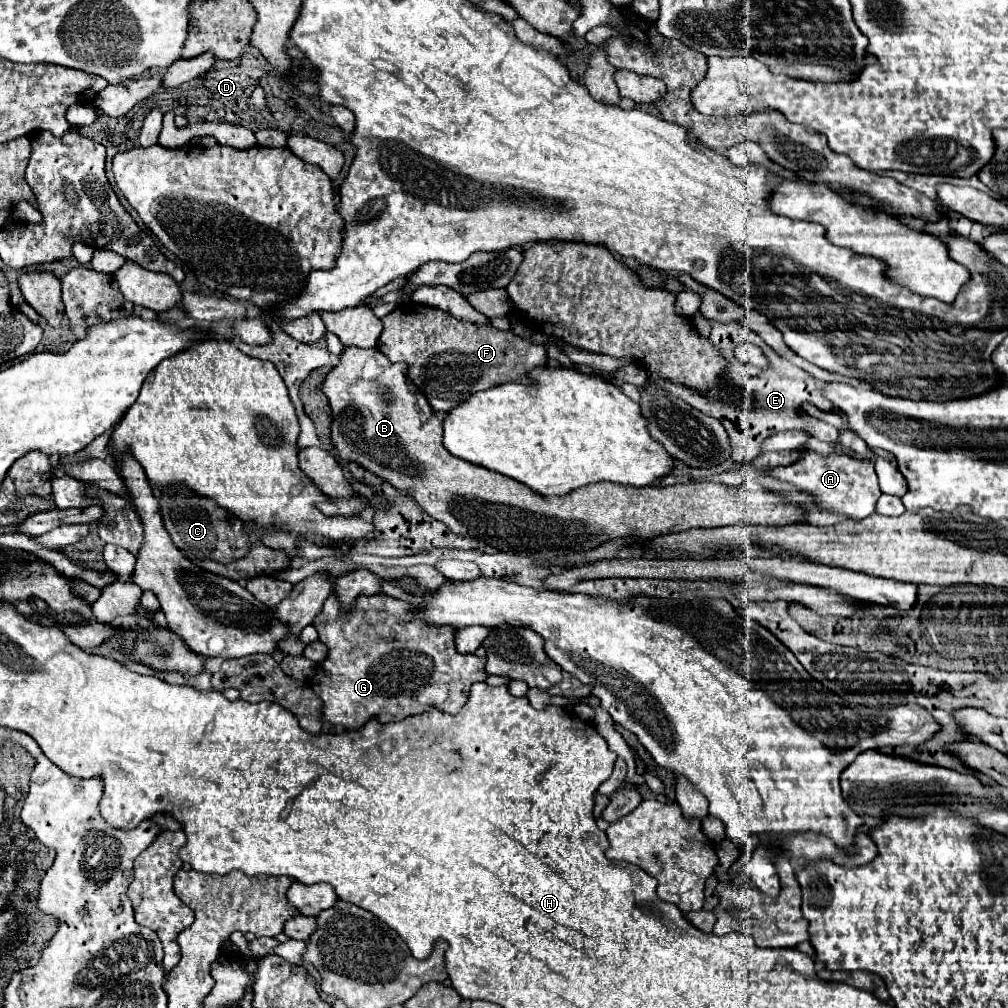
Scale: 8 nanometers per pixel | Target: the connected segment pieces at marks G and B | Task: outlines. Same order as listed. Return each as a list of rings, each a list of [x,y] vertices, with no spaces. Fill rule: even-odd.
[[[383,593],[373,597],[363,597],[355,601],[351,613],[341,615],[339,603],[333,595],[327,597],[321,613],[313,619],[313,627],[319,633],[319,641],[327,645],[327,659],[317,665],[309,687],[319,695],[323,703],[321,719],[331,725],[341,725],[345,731],[361,729],[371,717],[387,723],[393,719],[405,719],[407,715],[417,715],[433,707],[455,713],[463,707],[467,691],[473,683],[485,681],[485,659],[477,655],[461,655],[455,649],[455,629],[453,627],[433,627],[411,611],[411,603],[392,598]],[[427,685],[441,685],[445,699],[417,699],[421,689]]]
[[[345,349],[339,365],[327,375],[323,393],[329,397],[333,409],[331,437],[339,459],[357,461],[371,473],[379,475],[383,481],[391,483],[395,489],[409,493],[409,497],[425,513],[443,521],[455,535],[475,537],[505,553],[533,559],[553,559],[597,549],[609,539],[637,537],[639,541],[651,541],[655,537],[689,531],[695,527],[787,525],[803,523],[807,519],[807,511],[801,505],[773,495],[771,489],[763,487],[757,479],[749,479],[739,487],[727,487],[709,481],[677,483],[669,487],[633,487],[603,481],[573,491],[571,495],[543,497],[511,477],[493,473],[475,463],[471,465],[469,461],[447,453],[443,447],[443,419],[437,417],[425,395],[407,377],[407,363],[391,363],[377,349]]]

